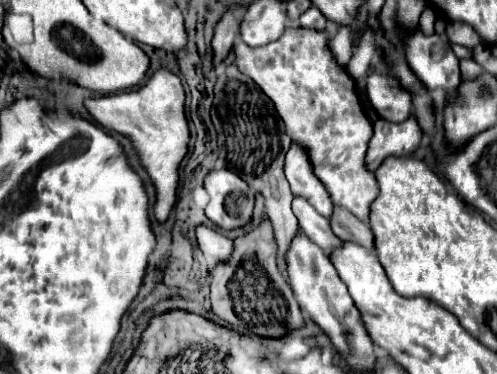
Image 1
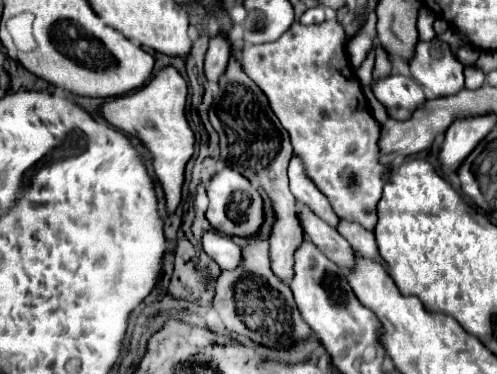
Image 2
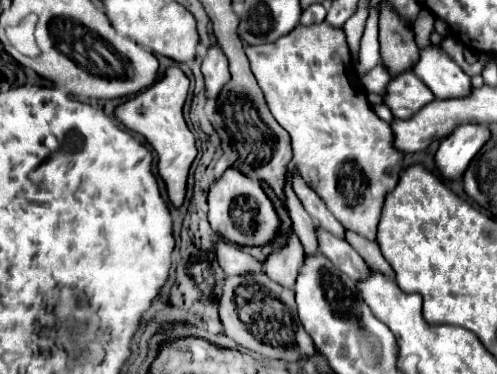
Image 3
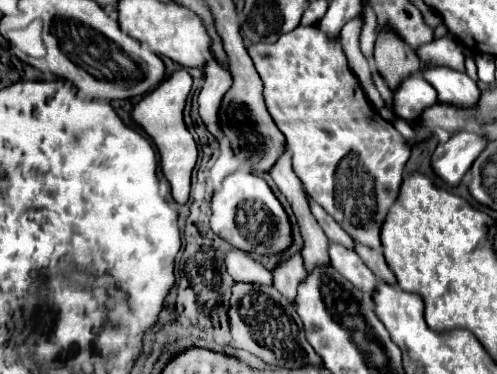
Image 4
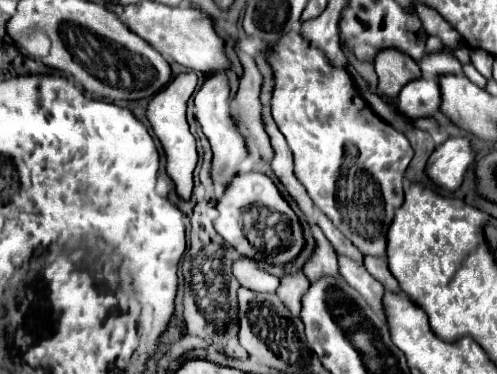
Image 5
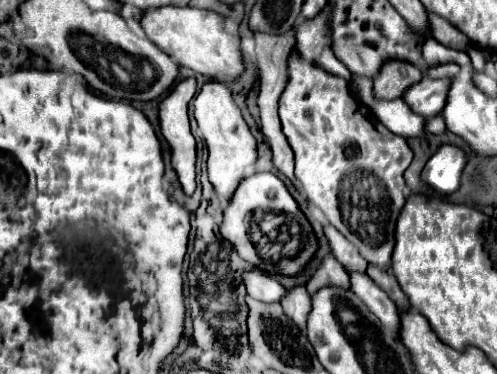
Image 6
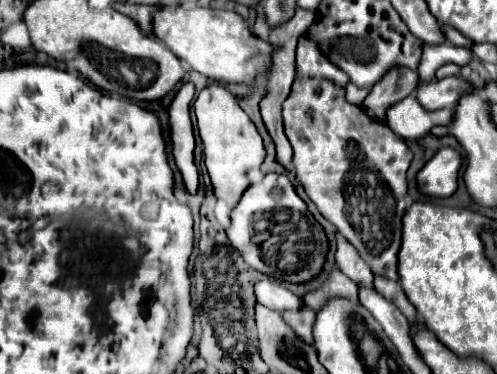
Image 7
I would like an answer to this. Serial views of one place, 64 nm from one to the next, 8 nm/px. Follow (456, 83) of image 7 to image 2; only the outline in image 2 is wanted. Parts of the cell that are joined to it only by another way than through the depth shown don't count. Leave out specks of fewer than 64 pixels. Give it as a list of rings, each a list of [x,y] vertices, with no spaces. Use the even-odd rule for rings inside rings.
[[[392,74],[374,84],[374,96],[386,106],[390,118],[408,120],[410,114],[426,102],[426,94],[412,76]]]

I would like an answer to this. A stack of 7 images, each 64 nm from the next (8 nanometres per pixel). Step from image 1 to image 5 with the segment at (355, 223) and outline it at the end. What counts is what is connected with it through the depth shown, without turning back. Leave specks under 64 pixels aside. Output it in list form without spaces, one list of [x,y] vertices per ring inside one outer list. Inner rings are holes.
[[[364,256],[364,266],[366,266],[366,270],[368,270],[372,276],[376,276],[376,280],[380,280],[380,282],[384,284],[384,290],[400,294],[398,282],[396,282],[396,278],[390,274],[386,260],[372,258],[372,256]]]

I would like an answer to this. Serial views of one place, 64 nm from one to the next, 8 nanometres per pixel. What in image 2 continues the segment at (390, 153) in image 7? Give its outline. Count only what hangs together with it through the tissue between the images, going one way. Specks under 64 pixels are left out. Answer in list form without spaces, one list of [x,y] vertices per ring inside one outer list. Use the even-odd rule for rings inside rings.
[[[334,18],[324,20],[322,24],[304,26],[294,22],[288,32],[284,32],[276,42],[244,46],[242,66],[244,72],[262,88],[266,94],[272,112],[280,120],[280,124],[288,130],[294,154],[300,156],[304,164],[304,172],[314,180],[316,188],[324,192],[332,210],[340,220],[356,222],[366,230],[374,230],[376,226],[376,204],[380,202],[382,188],[390,174],[390,166],[380,164],[380,122],[370,114],[366,96],[362,92],[362,84],[350,64],[346,52],[346,32],[342,24]]]

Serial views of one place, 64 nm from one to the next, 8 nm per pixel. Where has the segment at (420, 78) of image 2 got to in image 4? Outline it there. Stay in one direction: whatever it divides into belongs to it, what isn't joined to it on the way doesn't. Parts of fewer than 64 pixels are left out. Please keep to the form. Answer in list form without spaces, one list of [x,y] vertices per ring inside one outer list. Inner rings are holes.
[[[428,68],[424,78],[438,92],[440,104],[476,104],[476,100],[480,100],[480,88],[464,72],[450,68]]]

